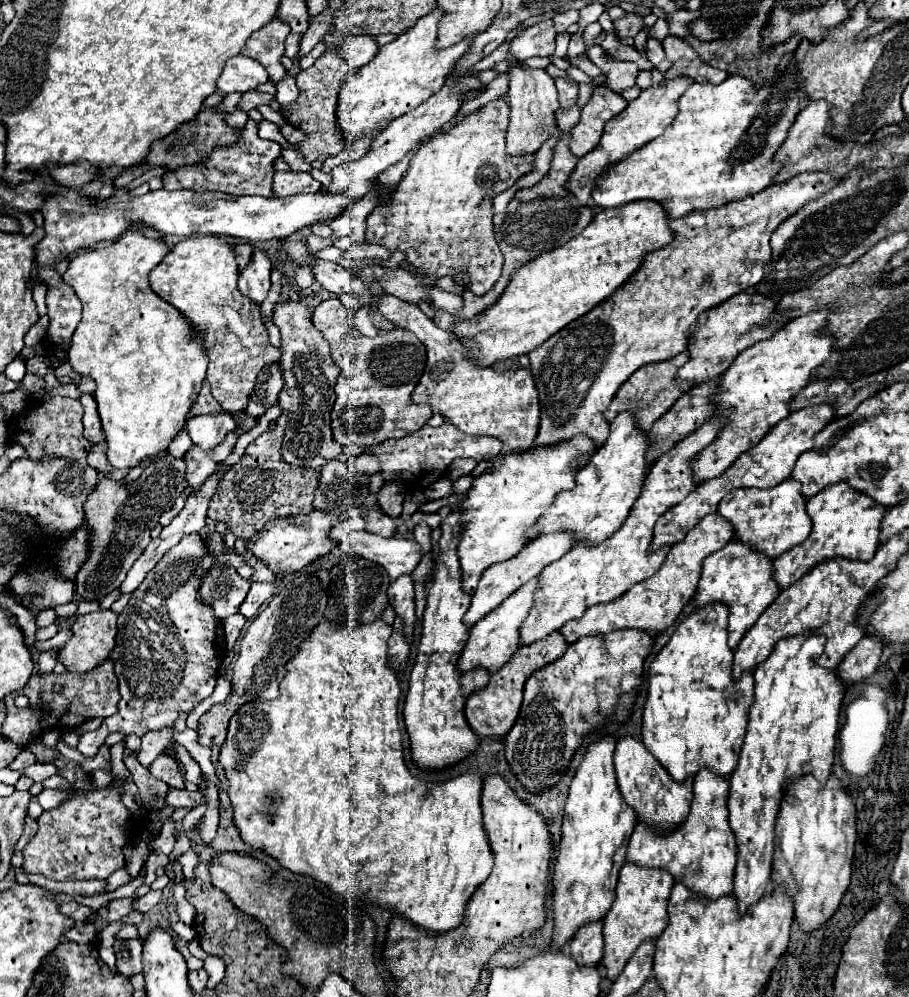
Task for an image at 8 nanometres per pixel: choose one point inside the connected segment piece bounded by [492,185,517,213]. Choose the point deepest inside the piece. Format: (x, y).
(500, 202)

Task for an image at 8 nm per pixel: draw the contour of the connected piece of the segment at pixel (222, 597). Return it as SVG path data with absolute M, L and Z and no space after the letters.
M211 568L207 576L203 576L203 584L199 588L199 596L203 604L211 606L217 620L225 620L231 614L239 612L241 602L249 592L251 582L241 578L237 570L231 568Z

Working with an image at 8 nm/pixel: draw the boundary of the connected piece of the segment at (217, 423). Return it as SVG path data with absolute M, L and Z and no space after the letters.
M227 412L199 414L187 420L187 430L191 440L203 450L215 448L219 442L223 442L225 434L231 432L233 428L235 428L235 420Z

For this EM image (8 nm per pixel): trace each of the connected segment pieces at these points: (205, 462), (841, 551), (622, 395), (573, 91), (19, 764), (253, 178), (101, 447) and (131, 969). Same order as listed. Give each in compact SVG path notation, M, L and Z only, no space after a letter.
M191 444L191 450L187 452L187 484L193 488L193 492L203 484L203 480L207 476L211 476L217 468L217 462L213 460L213 450L211 452L203 452L199 448L195 448L195 444Z
M841 480L839 484L829 484L819 494L815 494L815 498L807 500L807 514L813 520L813 530L809 538L773 560L777 584L781 588L787 588L803 574L807 574L819 560L827 560L833 556L843 556L851 560L871 560L879 546L881 520L885 512L887 508L883 508L883 504L877 504L865 492L855 492L845 480Z
M689 350L681 352L679 356L673 356L671 360L663 360L663 362L659 362L659 364L647 364L647 366L635 370L635 372L627 378L627 382L617 390L611 406L603 412L605 418L611 422L621 410L637 408L637 406L641 404L641 406L637 408L637 418L639 418L641 428L649 430L649 428L653 426L653 422L659 420L659 418L675 404L675 400L677 400L681 394L685 394L687 390L691 390L691 384L689 384L689 382L677 384L677 370L679 370L687 360L689 360Z
M569 76L557 78L557 90L559 90L561 108L571 108L577 100L577 84Z
M24 749L9 765L12 770L23 770L27 766L34 764L36 757L33 753Z
M249 118L239 144L229 148L215 148L215 152L211 152L211 156L199 164L183 166L183 168L177 168L175 172L165 172L163 188L165 190L187 188L195 192L219 190L225 194L253 194L253 190L257 190L259 196L273 196L271 180L275 174L275 168L271 168L271 164L275 164L279 156L281 156L281 146L271 140L261 140L257 136L257 122Z
M101 442L101 444L95 444L87 456L87 464L93 466L95 470L99 470L103 476L111 476L111 480L123 480L127 474L129 474L129 468L125 470L117 470L117 468L111 468L109 460L107 460L107 442Z
M139 938L135 940L123 940L115 942L115 956L117 956L117 972L131 978L141 972L141 948L143 942Z

